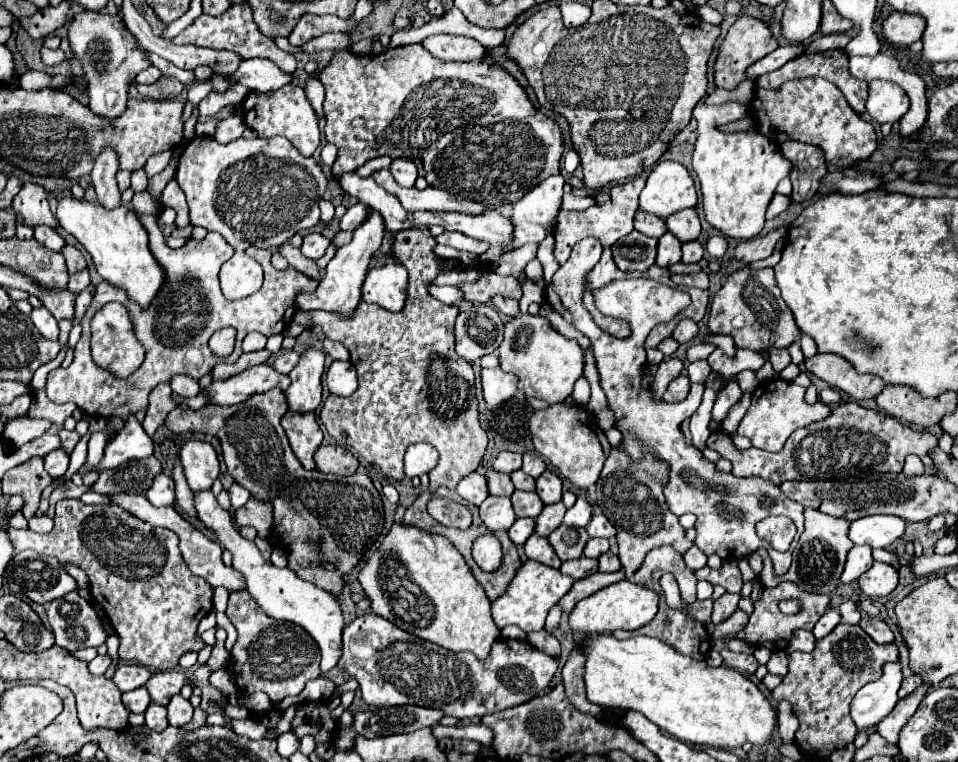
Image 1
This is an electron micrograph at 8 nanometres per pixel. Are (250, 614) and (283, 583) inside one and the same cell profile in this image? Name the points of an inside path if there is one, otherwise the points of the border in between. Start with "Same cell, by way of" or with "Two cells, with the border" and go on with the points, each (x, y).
Two cells, with the border (245, 589), (266, 615), (277, 620), (286, 620), (287, 622), (294, 622), (302, 626), (319, 645), (321, 658)

